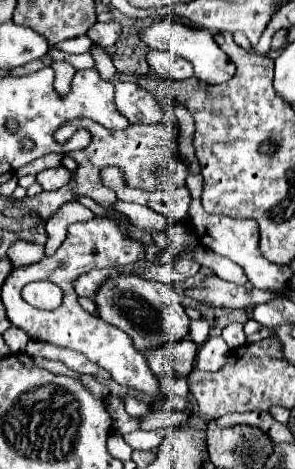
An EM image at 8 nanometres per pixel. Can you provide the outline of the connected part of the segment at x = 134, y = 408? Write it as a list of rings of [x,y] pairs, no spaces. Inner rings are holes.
[[[124,398],[124,402],[126,402],[126,412],[132,414],[134,418],[140,418],[140,416],[148,414],[148,404],[146,402],[138,402],[134,398]]]

